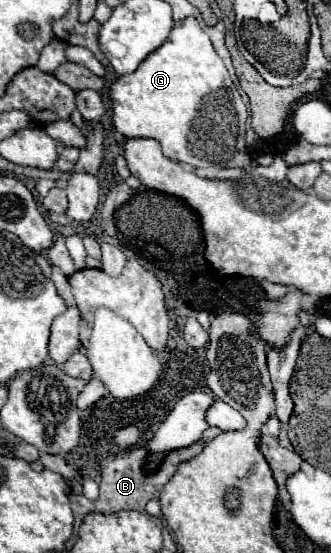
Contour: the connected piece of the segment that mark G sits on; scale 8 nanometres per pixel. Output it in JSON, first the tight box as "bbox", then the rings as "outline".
{"bbox":[110,17,288,181],"outline":[[[194,17],[184,19],[170,31],[166,43],[152,51],[134,73],[122,75],[114,81],[110,89],[110,101],[114,111],[114,127],[120,135],[128,139],[150,137],[162,145],[162,151],[168,159],[188,163],[194,167],[244,167],[250,173],[264,175],[268,181],[284,181],[288,165],[280,155],[274,157],[274,167],[260,169],[250,167],[250,155],[246,153],[245,131],[248,118],[248,108],[244,105],[240,93],[236,91],[228,69],[224,67],[222,59],[216,55],[210,37],[204,33],[200,23]]]}

